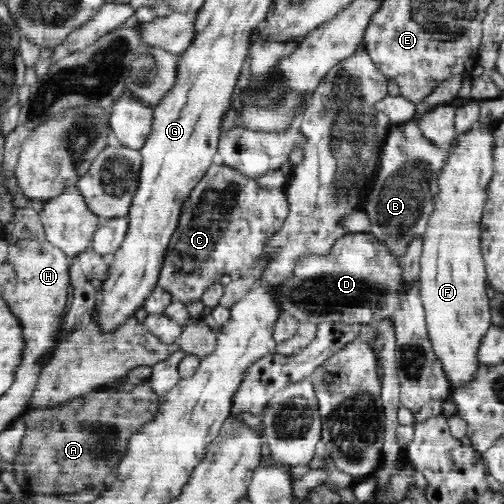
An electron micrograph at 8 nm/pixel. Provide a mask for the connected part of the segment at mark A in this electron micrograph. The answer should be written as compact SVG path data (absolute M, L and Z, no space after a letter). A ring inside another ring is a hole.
M140 384L132 391L122 388L97 389L83 397L59 405L55 410L27 410L22 416L26 422L25 436L21 440L21 450L12 462L15 479L22 494L57 497L62 494L80 494L93 488L106 489L114 485L118 465L128 454L128 443L132 436L138 434L147 424L153 422L159 409L160 398L150 390L148 384Z

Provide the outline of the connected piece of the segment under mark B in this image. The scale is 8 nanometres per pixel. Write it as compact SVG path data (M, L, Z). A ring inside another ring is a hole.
M414 120L393 124L381 151L380 172L366 200L366 215L372 224L370 232L386 241L398 255L405 253L413 237L423 237L426 222L433 212L433 197L437 196L440 168L446 149L436 148L420 132Z

